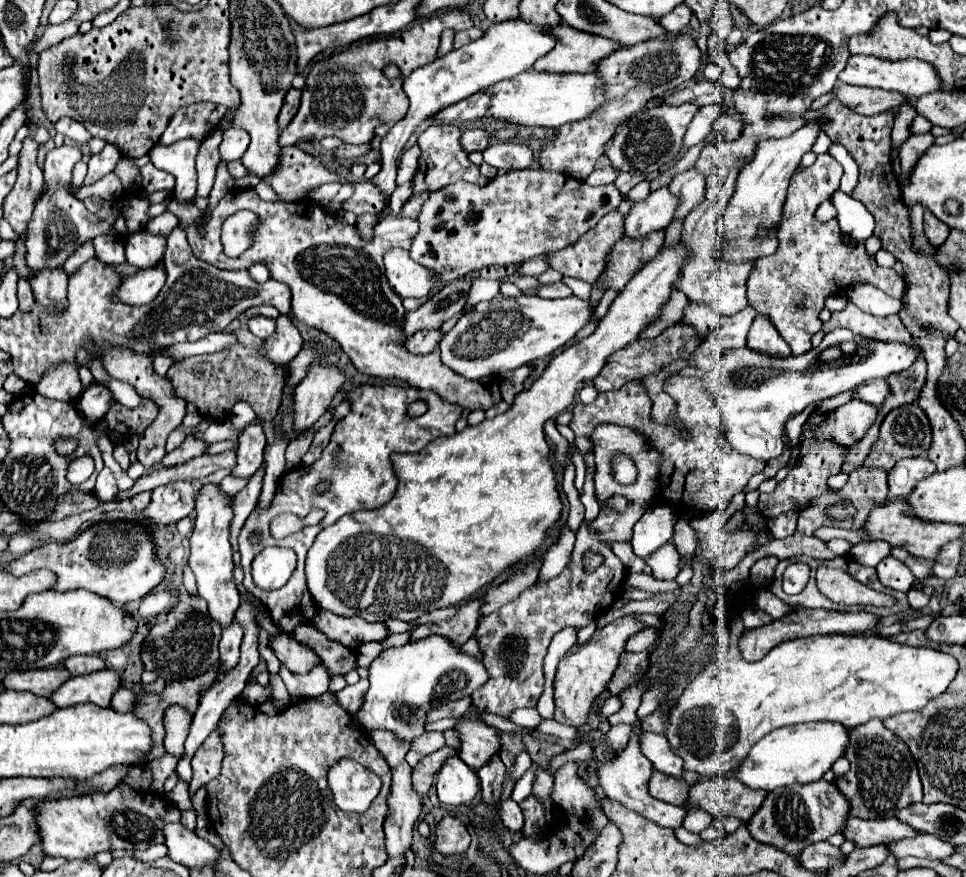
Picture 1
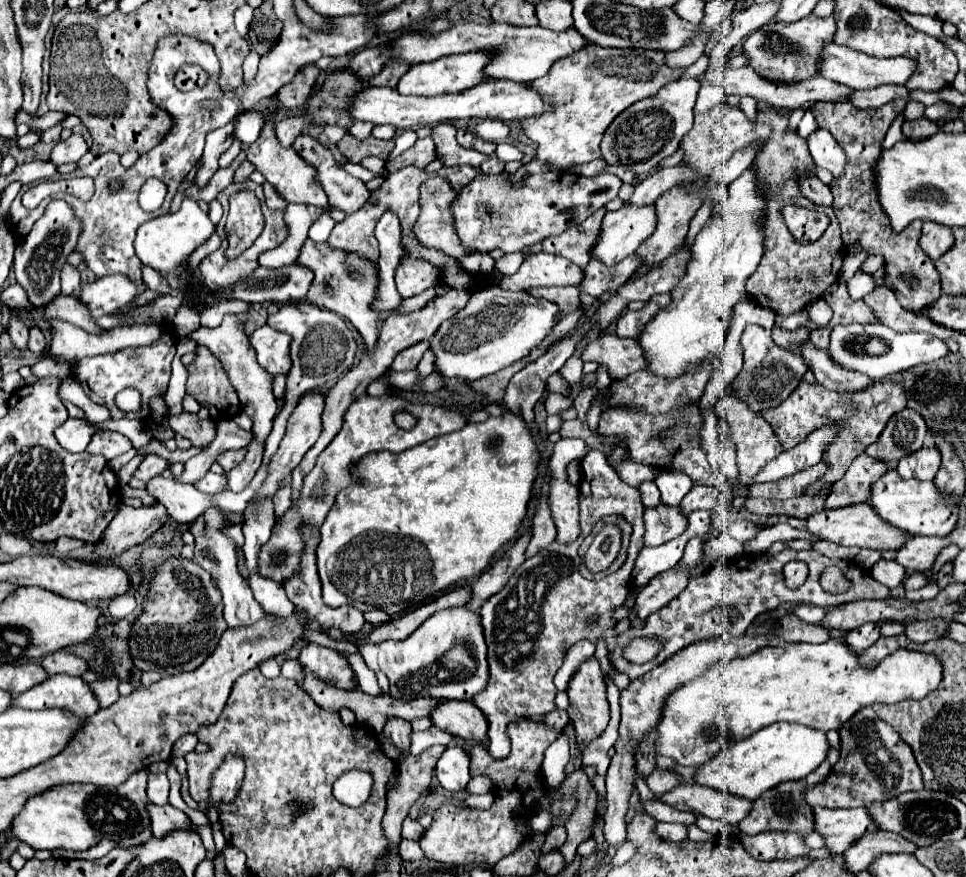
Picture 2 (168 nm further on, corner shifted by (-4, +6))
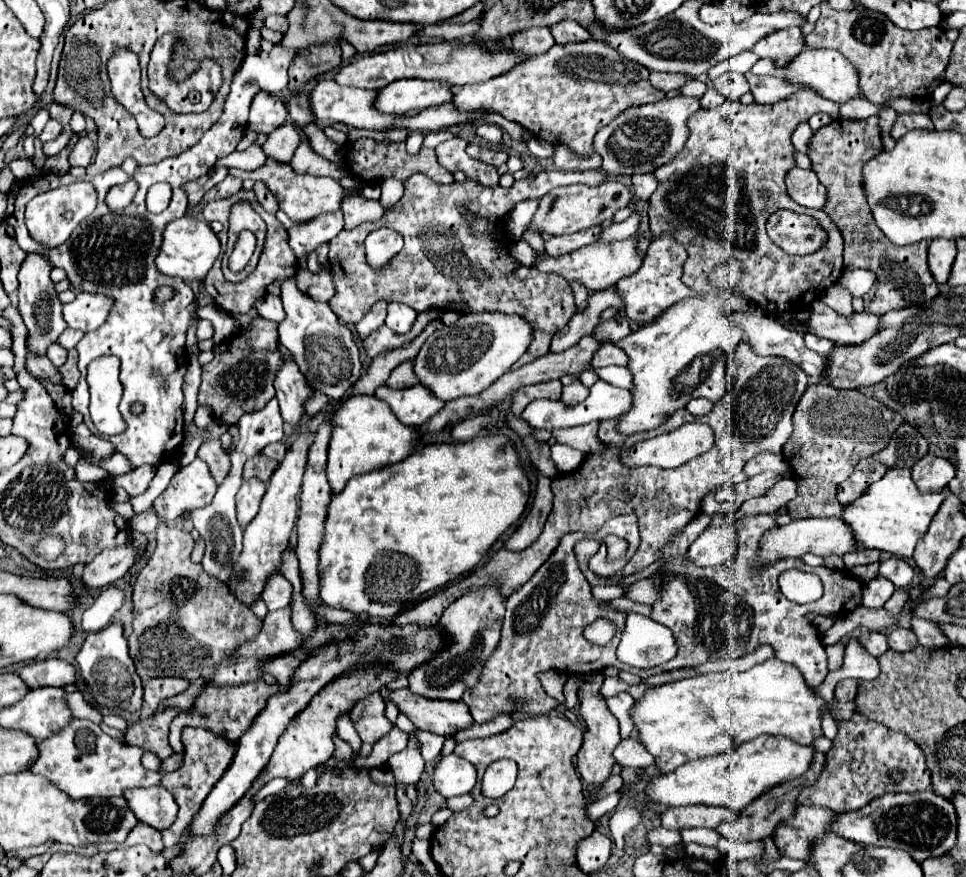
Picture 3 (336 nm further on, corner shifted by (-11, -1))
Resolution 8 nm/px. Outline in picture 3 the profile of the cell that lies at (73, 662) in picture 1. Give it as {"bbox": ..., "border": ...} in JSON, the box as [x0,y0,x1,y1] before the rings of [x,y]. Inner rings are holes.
{"bbox":[16,659,74,689],"border":[[[48,659],[48,661],[34,661],[30,665],[24,665],[16,671],[16,675],[28,683],[30,689],[36,687],[64,687],[68,683],[74,683],[74,665],[60,659]]]}

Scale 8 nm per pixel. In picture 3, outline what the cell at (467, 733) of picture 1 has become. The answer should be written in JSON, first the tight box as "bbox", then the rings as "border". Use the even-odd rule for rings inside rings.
{"bbox":[386,689,472,737],"border":[[[408,689],[388,691],[386,697],[396,703],[398,711],[404,713],[416,725],[416,729],[422,731],[448,737],[472,725],[468,707],[462,701],[416,697],[414,693],[408,693]]]}

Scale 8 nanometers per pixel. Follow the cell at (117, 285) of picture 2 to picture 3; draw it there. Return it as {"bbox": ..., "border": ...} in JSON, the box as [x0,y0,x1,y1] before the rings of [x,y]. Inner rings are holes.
{"bbox":[64,293,112,333],"border":[[[78,293],[72,303],[64,305],[64,321],[70,329],[88,333],[98,329],[106,321],[110,307],[112,307],[112,301],[104,295]]]}

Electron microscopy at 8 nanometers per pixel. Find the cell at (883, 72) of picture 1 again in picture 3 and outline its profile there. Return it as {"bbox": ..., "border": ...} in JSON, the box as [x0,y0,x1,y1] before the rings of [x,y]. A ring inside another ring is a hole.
{"bbox":[782,49,860,103],"border":[[[806,49],[804,53],[798,53],[782,71],[782,79],[790,85],[802,85],[818,93],[820,97],[836,103],[846,103],[854,95],[860,95],[858,89],[858,77],[856,69],[848,59],[844,59],[838,51],[832,49]]]}

